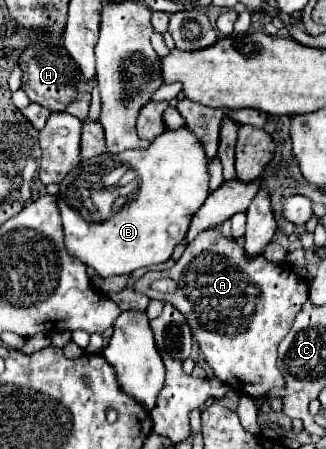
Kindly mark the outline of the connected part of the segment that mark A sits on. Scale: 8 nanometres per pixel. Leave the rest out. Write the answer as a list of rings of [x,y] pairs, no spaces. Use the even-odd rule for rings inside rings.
[[[206,230],[206,232],[198,234],[196,240],[192,240],[186,246],[184,254],[176,260],[176,264],[170,270],[160,272],[160,276],[172,278],[178,284],[176,290],[168,292],[168,294],[152,290],[148,274],[142,276],[134,284],[134,288],[138,292],[146,294],[148,298],[168,300],[180,312],[184,312],[184,316],[192,328],[192,338],[198,344],[206,364],[214,372],[214,378],[218,378],[220,382],[224,382],[238,394],[244,394],[258,402],[270,404],[270,408],[276,414],[280,414],[282,398],[270,396],[272,388],[284,386],[284,378],[276,368],[276,350],[278,350],[278,344],[282,342],[282,338],[290,332],[292,322],[294,322],[296,314],[300,312],[302,304],[308,300],[308,282],[302,280],[288,264],[282,266],[282,264],[268,262],[262,254],[246,256],[246,250],[240,242],[236,242],[234,238],[222,236],[218,230]]]

